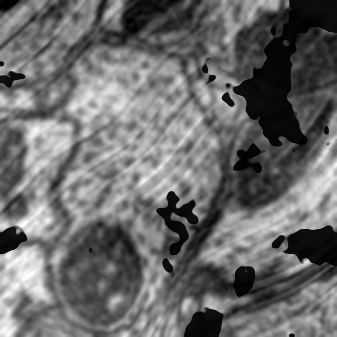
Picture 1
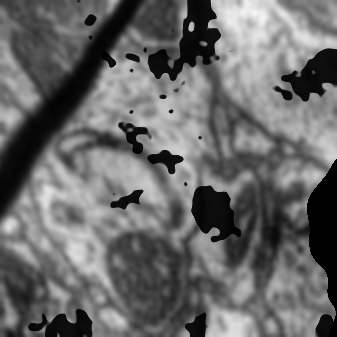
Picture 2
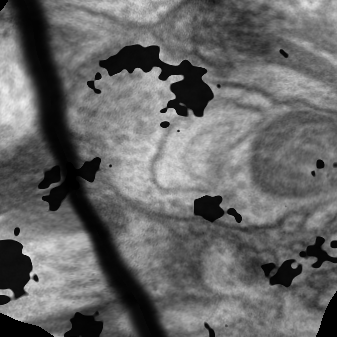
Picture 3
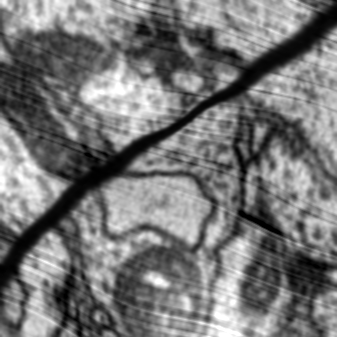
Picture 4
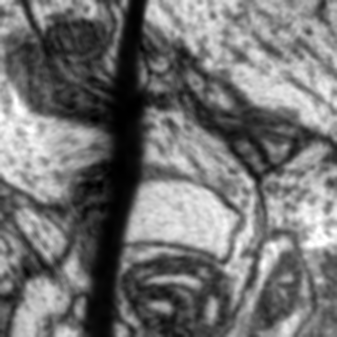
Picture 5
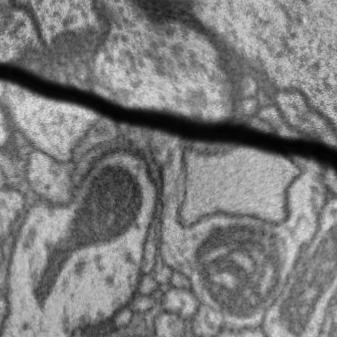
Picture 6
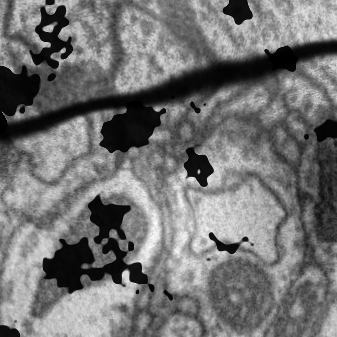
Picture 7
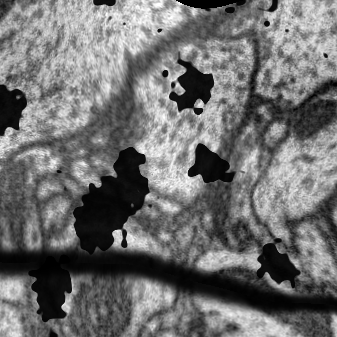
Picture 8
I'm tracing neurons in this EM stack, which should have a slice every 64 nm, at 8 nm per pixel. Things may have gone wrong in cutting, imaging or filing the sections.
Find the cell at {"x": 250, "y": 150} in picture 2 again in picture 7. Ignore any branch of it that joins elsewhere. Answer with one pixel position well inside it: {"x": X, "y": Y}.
{"x": 298, "y": 127}

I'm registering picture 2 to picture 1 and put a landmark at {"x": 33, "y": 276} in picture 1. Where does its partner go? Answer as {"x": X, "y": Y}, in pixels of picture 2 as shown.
{"x": 193, "y": 302}

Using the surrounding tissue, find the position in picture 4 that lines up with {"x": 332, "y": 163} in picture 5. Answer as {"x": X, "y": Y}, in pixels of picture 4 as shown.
{"x": 294, "y": 145}

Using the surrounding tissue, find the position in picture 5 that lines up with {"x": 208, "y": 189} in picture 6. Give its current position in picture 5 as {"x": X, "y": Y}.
{"x": 135, "y": 224}

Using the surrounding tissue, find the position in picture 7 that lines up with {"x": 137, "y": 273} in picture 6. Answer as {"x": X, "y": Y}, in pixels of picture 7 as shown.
{"x": 131, "y": 309}

